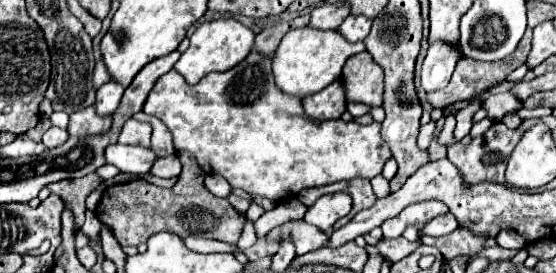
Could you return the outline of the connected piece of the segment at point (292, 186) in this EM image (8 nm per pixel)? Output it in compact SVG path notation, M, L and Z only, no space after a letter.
M250 52L250 56L232 70L210 72L194 86L190 86L182 74L170 70L156 80L156 86L148 94L142 112L160 118L172 132L176 152L190 152L206 174L224 176L234 188L268 198L274 204L284 198L298 196L302 190L312 186L354 178L374 178L382 172L384 162L392 156L388 144L380 136L380 122L362 126L342 124L342 120L310 120L302 110L300 98L282 94L274 86L270 58L264 58L258 52Z

